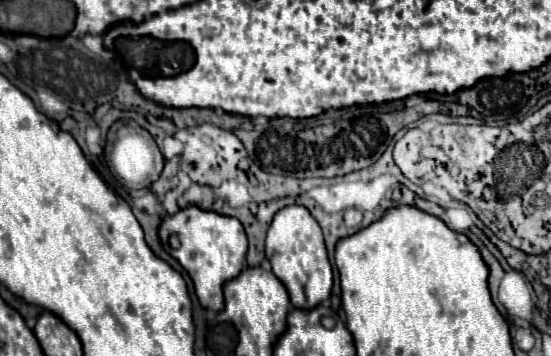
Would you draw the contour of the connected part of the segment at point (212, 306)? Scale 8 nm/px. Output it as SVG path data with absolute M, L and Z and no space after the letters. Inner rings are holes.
M197 206L179 210L175 216L167 216L161 226L161 240L167 252L187 270L193 280L195 294L203 308L221 312L223 310L223 284L229 278L241 274L247 254L247 238L241 222L237 218L219 216L215 212L205 212Z

